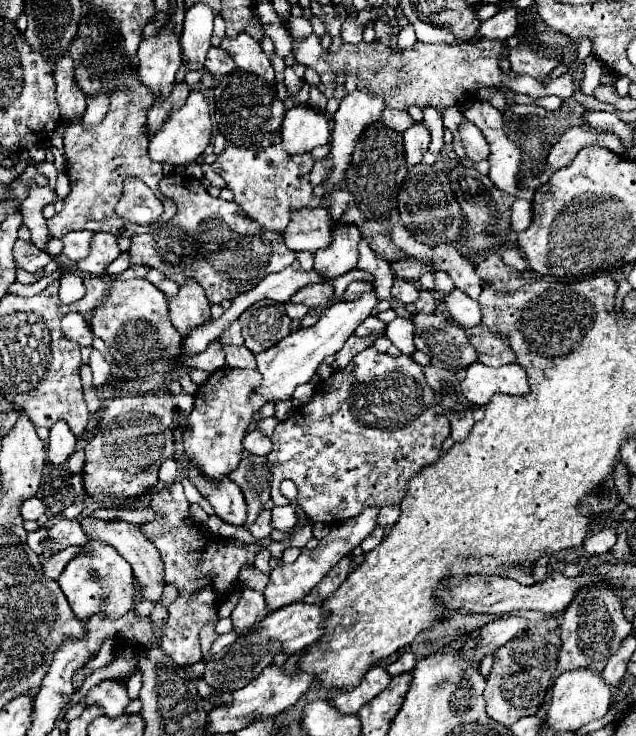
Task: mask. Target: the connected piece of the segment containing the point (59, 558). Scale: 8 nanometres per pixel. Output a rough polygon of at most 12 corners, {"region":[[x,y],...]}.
{"region":[[68,546],[44,562],[44,574],[56,580],[82,546]]}

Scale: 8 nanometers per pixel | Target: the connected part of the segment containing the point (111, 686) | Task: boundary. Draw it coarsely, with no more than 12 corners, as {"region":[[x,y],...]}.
{"region":[[104,680],[84,696],[86,706],[104,708],[108,718],[124,714],[126,688]]}

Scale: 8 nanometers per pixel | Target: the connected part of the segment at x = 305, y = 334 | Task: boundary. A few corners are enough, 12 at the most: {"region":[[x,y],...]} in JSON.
{"region":[[378,298],[336,302],[314,326],[256,354],[258,394],[290,400],[370,316]]}

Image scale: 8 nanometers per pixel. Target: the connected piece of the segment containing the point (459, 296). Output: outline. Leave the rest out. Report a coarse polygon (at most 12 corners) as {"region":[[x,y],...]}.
{"region":[[458,288],[444,296],[446,308],[464,328],[480,324],[480,304]]}

